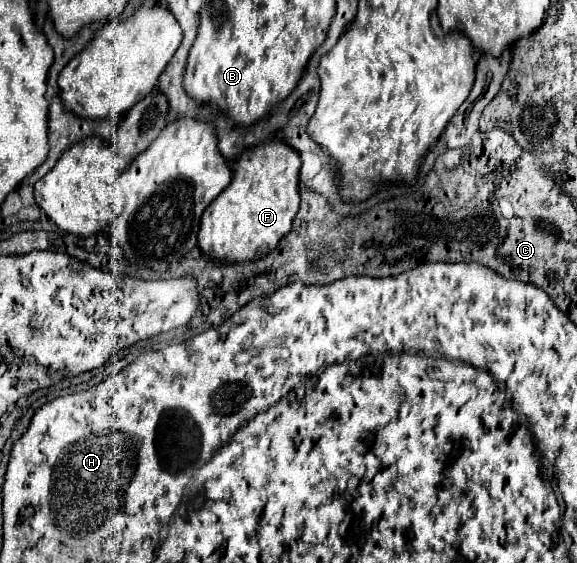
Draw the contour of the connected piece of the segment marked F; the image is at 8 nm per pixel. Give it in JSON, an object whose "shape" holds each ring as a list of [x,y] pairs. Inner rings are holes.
{"shape":[[[263,141],[243,151],[233,167],[233,179],[219,197],[205,209],[199,229],[199,247],[211,259],[221,261],[255,261],[265,257],[291,231],[291,221],[299,209],[299,153],[285,141]]]}

